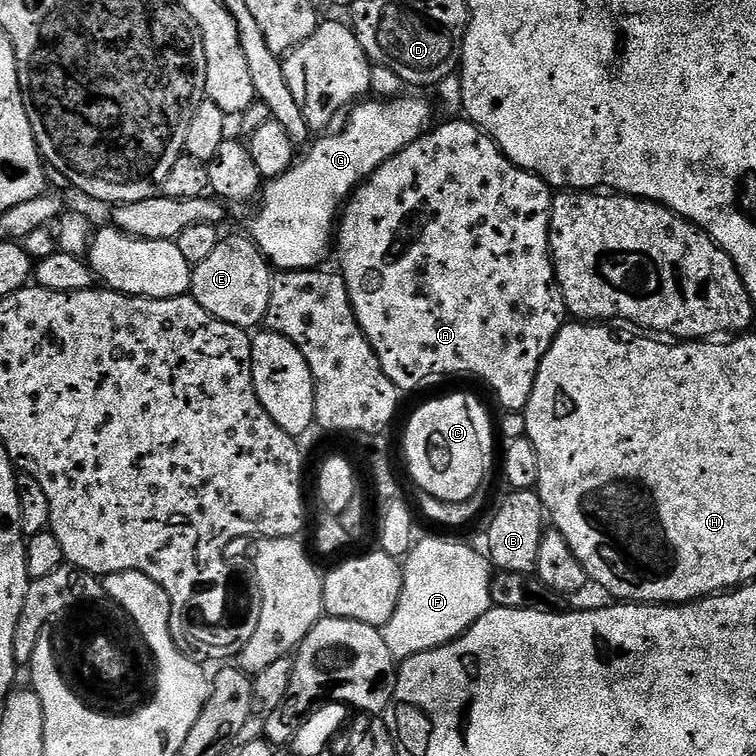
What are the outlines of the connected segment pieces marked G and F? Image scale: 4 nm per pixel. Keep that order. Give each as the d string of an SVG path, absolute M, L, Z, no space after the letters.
M404 94L397 99L389 99L387 102L374 102L376 104L364 104L368 102L360 102L355 105L347 113L348 121L344 124L344 129L341 132L333 131L331 134L321 135L319 138L313 139L311 143L307 145L306 151L308 153L301 155L297 159L296 163L292 165L290 170L286 170L286 174L282 174L277 180L267 181L262 188L262 201L264 205L256 212L256 217L252 220L252 232L250 231L250 239L254 241L260 248L260 252L264 255L264 259L268 261L269 265L273 269L283 270L286 272L297 272L303 268L320 268L323 265L323 260L328 256L328 248L333 247L334 244L334 229L338 224L338 213L343 209L347 199L364 183L368 177L374 174L374 170L378 170L378 166L382 166L389 160L394 154L401 152L406 146L413 144L418 137L423 136L425 132L429 131L432 120L432 108L424 100L419 100L416 96L410 96L410 94Z
M444 536L417 539L403 561L404 585L394 610L394 618L382 631L386 650L397 662L414 654L441 648L468 631L482 614L494 607L492 577L494 569L483 551L475 552L468 544L447 540Z

